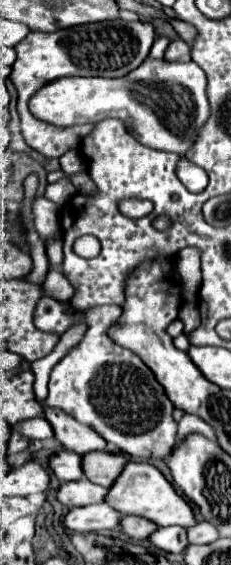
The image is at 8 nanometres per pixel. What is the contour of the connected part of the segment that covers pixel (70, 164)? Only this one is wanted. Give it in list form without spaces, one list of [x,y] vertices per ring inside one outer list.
[[[69,151],[65,153],[59,159],[62,170],[67,173],[68,176],[72,176],[87,167],[87,162],[81,158],[77,151]]]

